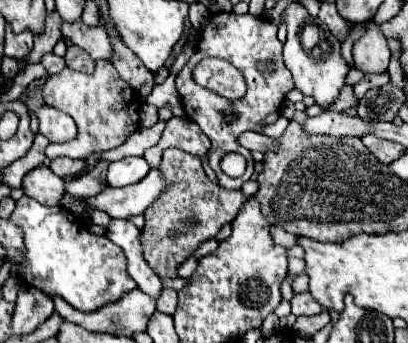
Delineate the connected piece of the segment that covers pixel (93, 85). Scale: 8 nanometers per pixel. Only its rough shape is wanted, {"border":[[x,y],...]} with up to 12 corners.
{"border":[[108,61],[64,69],[42,85],[76,139],[45,154],[86,159],[140,127],[140,99]]}

